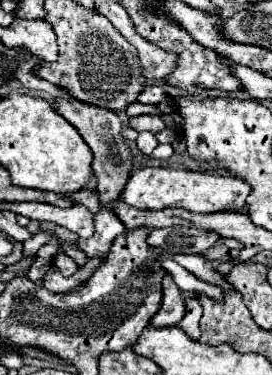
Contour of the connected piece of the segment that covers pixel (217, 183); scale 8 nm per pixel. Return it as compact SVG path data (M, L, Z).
M142 167L134 169L130 183L124 187L122 201L138 209L168 209L180 207L190 213L218 213L218 211L236 211L244 207L248 197L248 185L242 179L220 175L220 173L192 173L184 169L168 167Z

